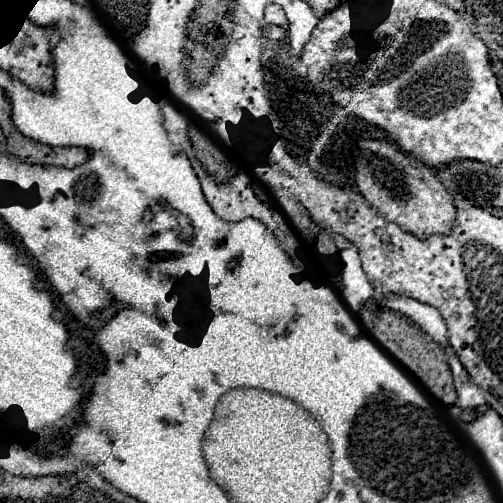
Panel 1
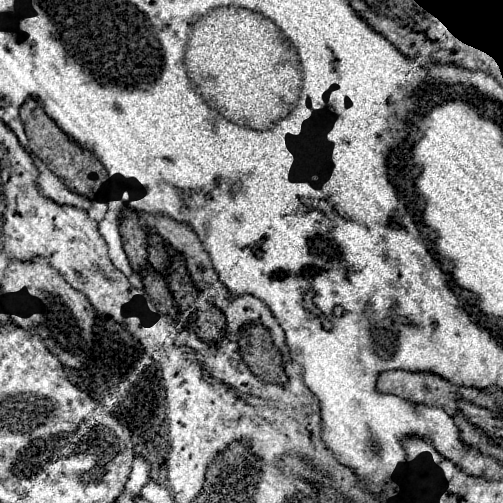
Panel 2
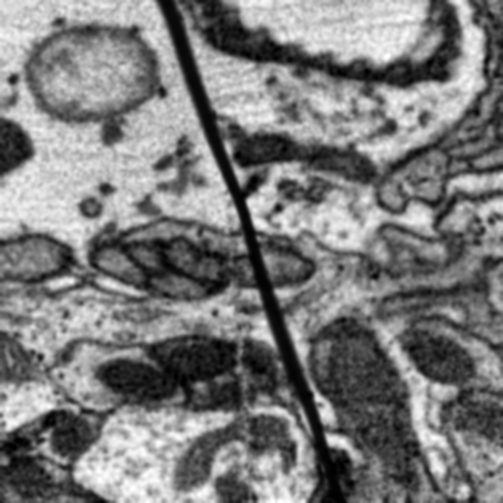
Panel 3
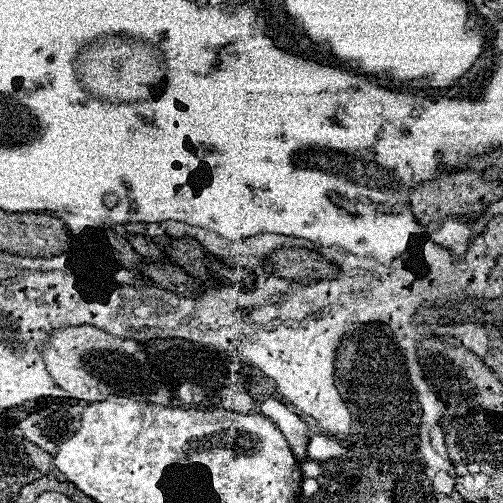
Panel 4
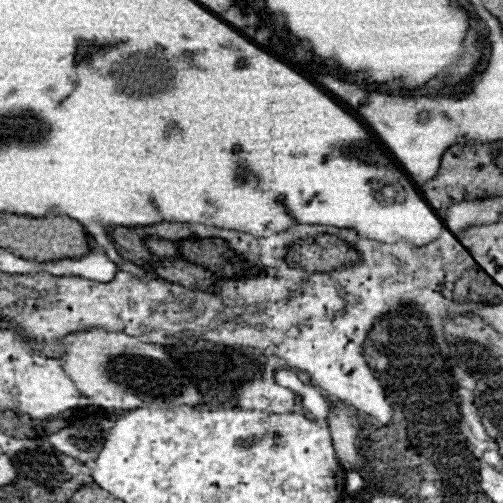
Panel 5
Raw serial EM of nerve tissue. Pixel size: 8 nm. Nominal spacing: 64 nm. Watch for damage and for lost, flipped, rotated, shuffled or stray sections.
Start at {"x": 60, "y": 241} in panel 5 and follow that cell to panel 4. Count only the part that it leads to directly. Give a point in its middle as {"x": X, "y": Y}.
{"x": 34, "y": 235}

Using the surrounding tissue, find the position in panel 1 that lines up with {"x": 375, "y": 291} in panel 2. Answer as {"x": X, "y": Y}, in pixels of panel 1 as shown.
{"x": 108, "y": 245}

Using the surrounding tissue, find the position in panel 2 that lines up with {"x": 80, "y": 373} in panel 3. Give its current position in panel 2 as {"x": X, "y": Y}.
{"x": 22, "y": 269}

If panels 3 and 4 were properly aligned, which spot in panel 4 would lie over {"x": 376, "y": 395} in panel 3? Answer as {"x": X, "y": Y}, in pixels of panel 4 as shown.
{"x": 393, "y": 413}

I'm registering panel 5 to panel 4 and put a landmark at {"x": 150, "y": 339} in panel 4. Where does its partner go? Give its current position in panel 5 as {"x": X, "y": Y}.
{"x": 183, "y": 345}

